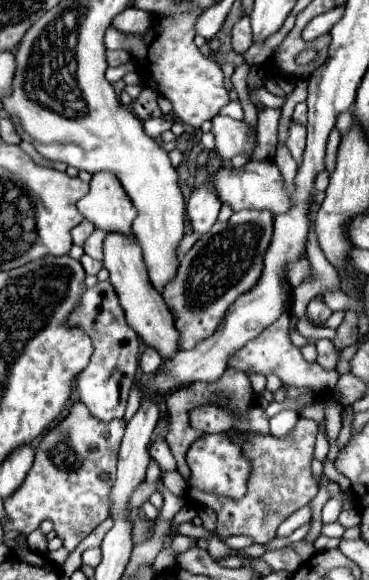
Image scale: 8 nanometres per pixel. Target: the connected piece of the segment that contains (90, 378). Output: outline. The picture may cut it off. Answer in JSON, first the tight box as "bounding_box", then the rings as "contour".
{"bounding_box":[70,282,140,422],"contour":[[[98,282],[94,288],[88,288],[76,312],[72,312],[70,324],[80,326],[92,338],[92,344],[94,344],[94,354],[90,358],[90,364],[78,374],[76,388],[78,388],[80,400],[88,406],[90,414],[100,422],[120,420],[124,416],[128,392],[134,386],[140,342],[138,342],[138,334],[132,330],[132,326],[124,318],[124,310],[118,302],[118,296],[112,284]]]}

